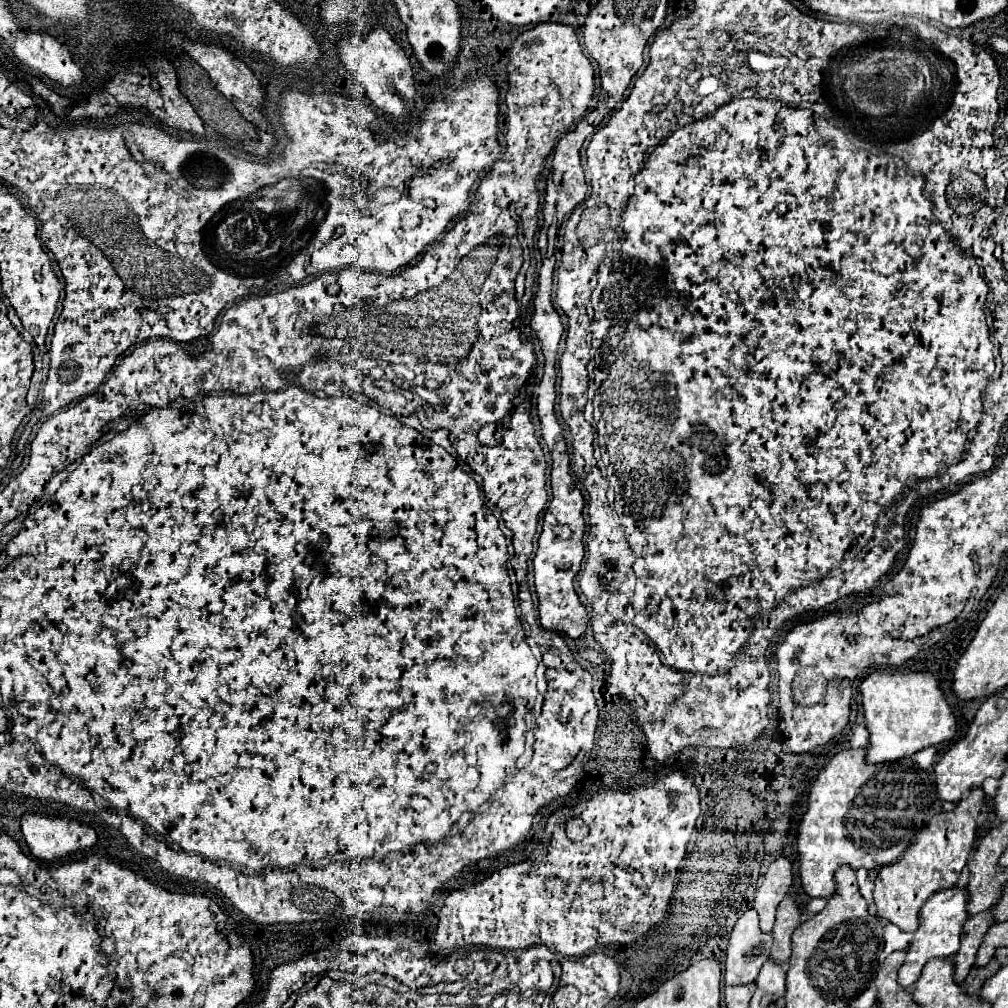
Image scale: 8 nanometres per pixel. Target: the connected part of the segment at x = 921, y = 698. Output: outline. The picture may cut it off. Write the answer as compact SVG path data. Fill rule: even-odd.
M872 672L862 684L862 706L866 726L870 730L868 744L868 762L892 762L914 752L946 742L956 734L956 716L946 702L944 692L940 690L940 678L932 672L914 672L906 674L884 674Z

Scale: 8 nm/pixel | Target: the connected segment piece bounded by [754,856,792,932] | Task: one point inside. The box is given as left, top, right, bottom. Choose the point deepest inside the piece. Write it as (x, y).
(777, 880)

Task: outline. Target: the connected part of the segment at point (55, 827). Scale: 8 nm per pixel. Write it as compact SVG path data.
M24 814L22 834L30 852L44 862L66 858L78 850L90 850L98 840L90 826L38 814Z

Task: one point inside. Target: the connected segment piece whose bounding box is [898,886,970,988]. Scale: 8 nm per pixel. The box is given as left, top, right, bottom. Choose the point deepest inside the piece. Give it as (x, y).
(942, 918)

